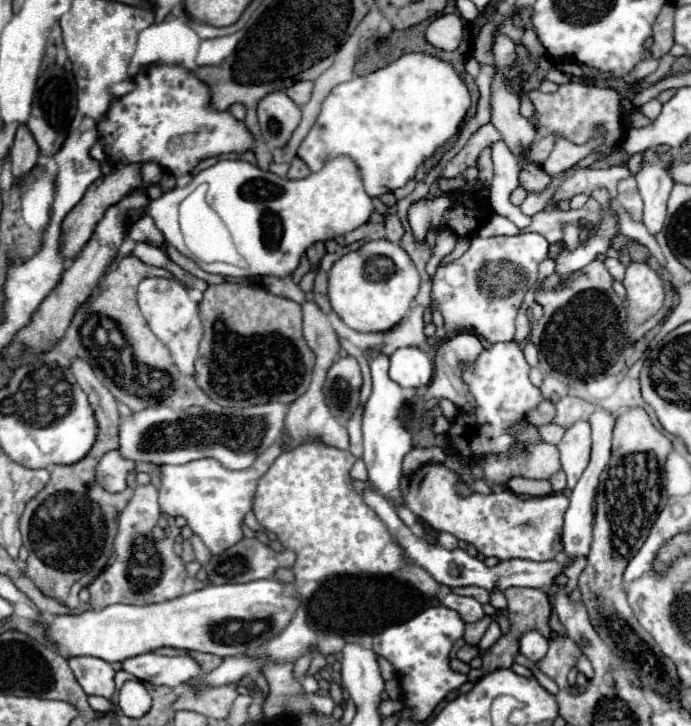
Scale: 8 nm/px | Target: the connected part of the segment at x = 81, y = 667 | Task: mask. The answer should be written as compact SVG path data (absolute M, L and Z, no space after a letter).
M92 656L68 658L68 662L86 694L104 696L108 700L112 698L116 686L114 686L114 670L108 662Z

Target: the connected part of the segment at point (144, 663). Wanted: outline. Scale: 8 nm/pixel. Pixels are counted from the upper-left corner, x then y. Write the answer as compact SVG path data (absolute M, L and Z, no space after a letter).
M148 652L148 654L140 654L140 656L132 656L124 660L122 668L142 682L162 684L170 688L182 686L202 674L200 664L192 660L188 654L162 656L156 652Z

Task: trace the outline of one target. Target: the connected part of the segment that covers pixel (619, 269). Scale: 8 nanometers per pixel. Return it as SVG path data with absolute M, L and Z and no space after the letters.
M606 258L606 268L608 268L608 272L612 274L612 278L614 280L624 280L624 272L626 272L626 266L620 262L620 260L614 260L614 258Z

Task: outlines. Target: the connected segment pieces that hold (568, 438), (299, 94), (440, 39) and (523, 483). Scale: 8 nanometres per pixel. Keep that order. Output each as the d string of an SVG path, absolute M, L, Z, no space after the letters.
M580 420L570 426L558 444L560 462L568 476L568 488L574 488L590 462L590 424Z
M300 82L300 84L294 84L292 88L286 90L286 94L298 104L298 106L304 106L308 100L310 100L310 94L312 94L312 82Z
M455 13L436 17L426 30L426 38L432 46L440 50L456 50L463 39L464 23Z
M512 478L508 488L520 488L520 494L528 496L548 496L552 492L552 484L548 480L528 480L528 478Z

